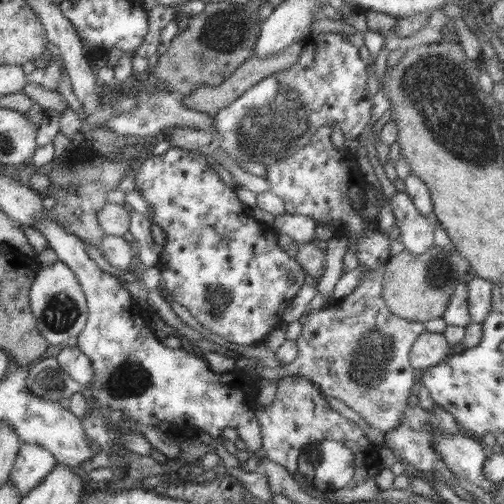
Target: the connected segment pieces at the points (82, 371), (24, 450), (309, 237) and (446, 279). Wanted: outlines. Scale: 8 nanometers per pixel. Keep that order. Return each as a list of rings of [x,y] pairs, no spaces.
[[[65,345],[56,359],[58,359],[58,365],[62,367],[62,370],[76,380],[80,386],[84,389],[92,386],[94,367],[92,367],[92,361],[88,355],[84,354],[80,348],[71,348]]]
[[[22,443],[10,471],[8,481],[12,481],[23,497],[56,466],[56,457],[38,443]]]
[[[288,214],[275,216],[270,224],[276,234],[286,234],[299,244],[310,243],[315,238],[318,223],[310,216]]]
[[[440,246],[428,248],[426,254],[412,254],[404,250],[390,257],[383,267],[382,297],[392,314],[421,323],[442,318],[459,282],[458,276],[448,268],[448,260],[448,251]]]

